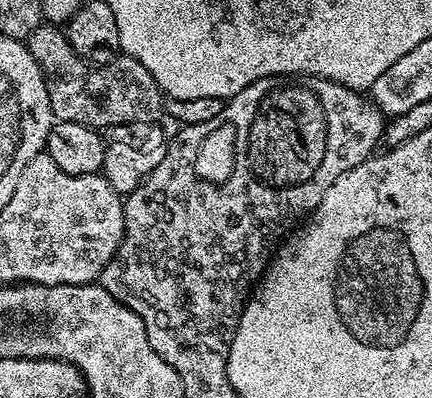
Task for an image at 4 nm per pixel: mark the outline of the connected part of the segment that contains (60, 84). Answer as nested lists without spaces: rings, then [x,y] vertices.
[[[44,24],[29,35],[25,45],[37,60],[37,64],[43,73],[43,79],[49,92],[49,104],[51,105],[51,117],[55,122],[72,122],[73,124],[85,124],[92,128],[106,128],[108,126],[128,126],[130,122],[154,122],[158,123],[159,113],[165,110],[165,95],[159,85],[145,72],[137,60],[133,60],[127,54],[120,53],[113,60],[92,64],[86,62],[79,53],[69,44],[66,33],[58,25]]]

